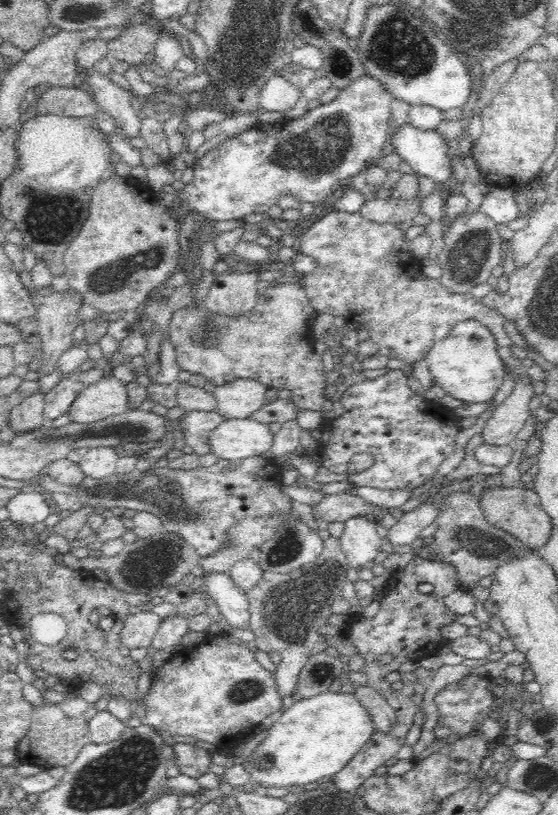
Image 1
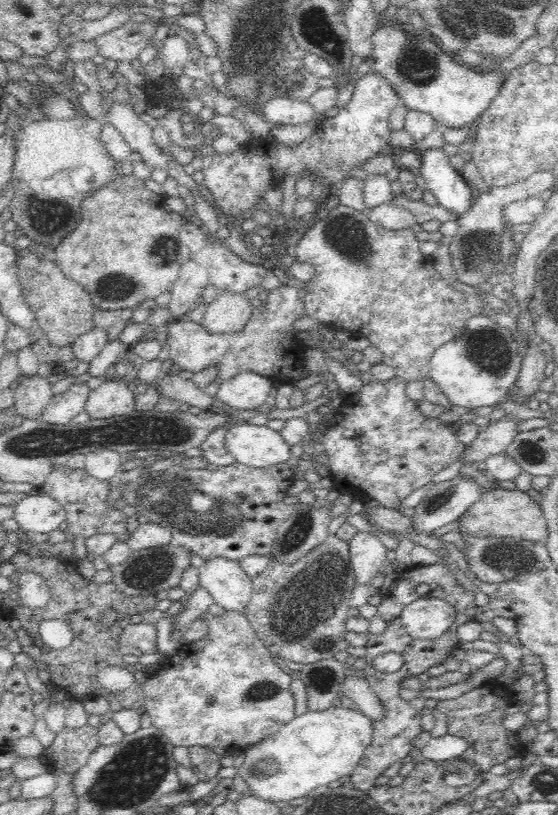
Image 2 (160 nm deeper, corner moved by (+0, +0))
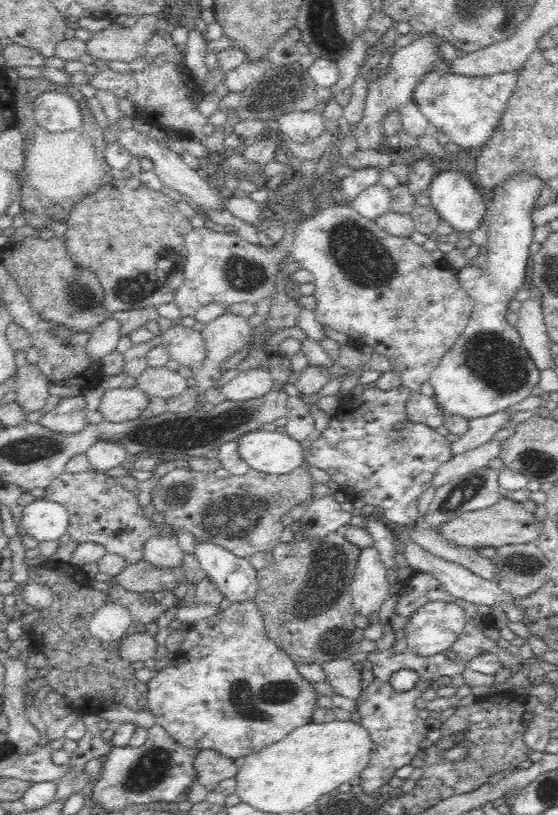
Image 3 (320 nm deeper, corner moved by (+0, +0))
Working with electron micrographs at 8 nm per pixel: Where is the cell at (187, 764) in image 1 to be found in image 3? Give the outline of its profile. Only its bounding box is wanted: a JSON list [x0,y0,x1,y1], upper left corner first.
[195,749,239,792]

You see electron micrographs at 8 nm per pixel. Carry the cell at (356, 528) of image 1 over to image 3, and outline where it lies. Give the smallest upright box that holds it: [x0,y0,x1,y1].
[350,547,390,618]

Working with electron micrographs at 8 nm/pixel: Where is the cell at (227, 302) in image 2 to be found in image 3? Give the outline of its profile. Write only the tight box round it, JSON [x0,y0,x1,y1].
[195,312,252,406]

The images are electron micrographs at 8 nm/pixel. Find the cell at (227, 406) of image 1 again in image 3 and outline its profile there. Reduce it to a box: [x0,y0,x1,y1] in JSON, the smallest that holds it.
[219,366,272,401]

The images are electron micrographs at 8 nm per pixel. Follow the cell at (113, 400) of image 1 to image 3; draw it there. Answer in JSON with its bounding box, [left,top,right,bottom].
[98,388,149,423]

